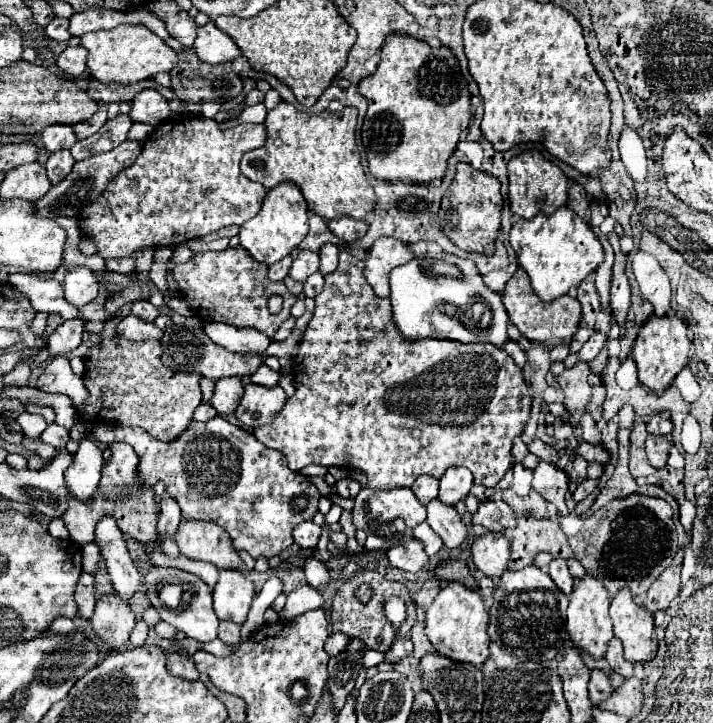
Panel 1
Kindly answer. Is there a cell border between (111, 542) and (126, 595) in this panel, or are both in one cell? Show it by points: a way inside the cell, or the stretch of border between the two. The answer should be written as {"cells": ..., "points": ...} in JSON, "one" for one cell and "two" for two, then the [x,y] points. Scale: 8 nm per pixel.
{"cells":"one","points":[[118,569]]}

